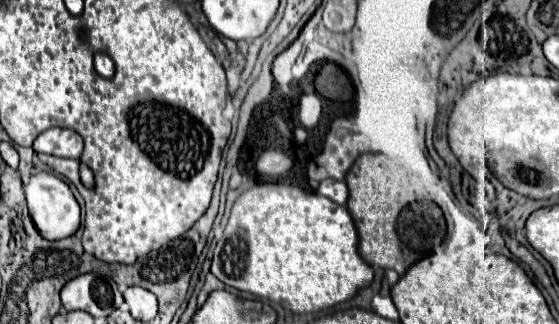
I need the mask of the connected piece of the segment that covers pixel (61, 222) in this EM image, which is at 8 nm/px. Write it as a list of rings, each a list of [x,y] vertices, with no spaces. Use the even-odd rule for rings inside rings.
[[[39,172],[39,174],[31,176],[29,184],[25,186],[25,196],[27,196],[27,204],[29,204],[29,214],[31,214],[37,230],[41,232],[41,236],[45,236],[45,240],[61,240],[61,238],[77,232],[79,204],[75,200],[75,196],[71,194],[69,186],[61,178],[49,174],[49,172]]]

